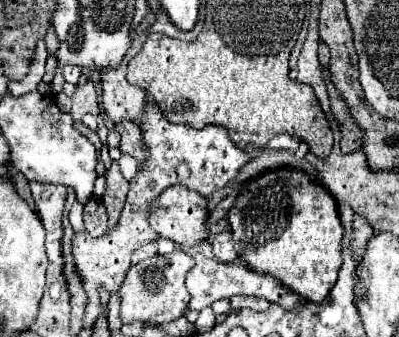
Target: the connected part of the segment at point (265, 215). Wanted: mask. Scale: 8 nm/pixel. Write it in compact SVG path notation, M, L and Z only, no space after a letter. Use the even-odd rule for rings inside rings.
M275 167L249 179L227 219L235 251L253 271L273 275L313 303L329 295L341 267L343 227L333 195L303 169Z

